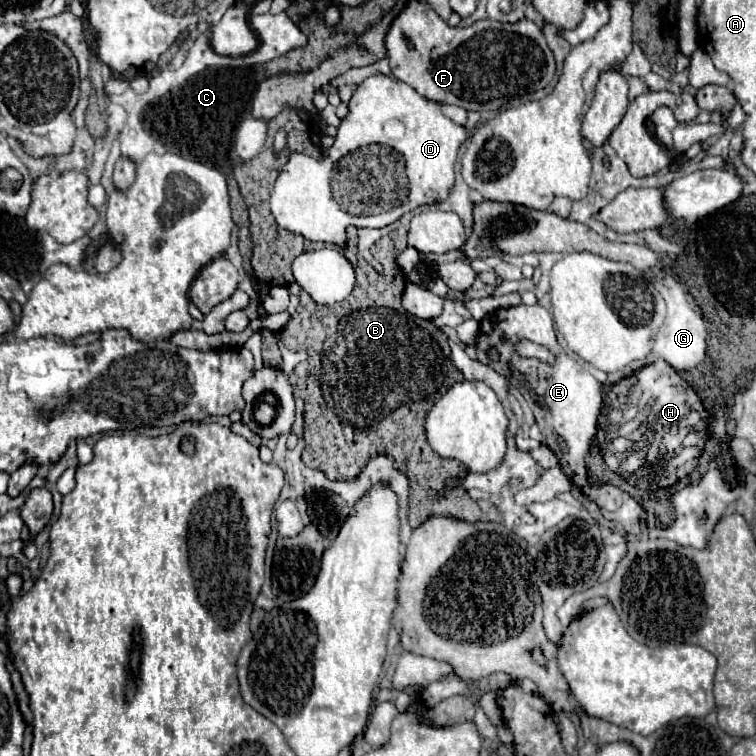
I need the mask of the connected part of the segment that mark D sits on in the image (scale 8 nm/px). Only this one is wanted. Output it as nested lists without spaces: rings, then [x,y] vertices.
[[[371,75],[353,93],[349,113],[339,125],[329,157],[323,161],[309,159],[309,155],[303,153],[293,153],[289,157],[271,193],[271,213],[283,229],[301,233],[310,241],[329,242],[344,248],[347,225],[385,227],[419,205],[445,201],[455,181],[455,159],[465,139],[465,127],[445,117],[439,103],[427,101],[399,79]]]

